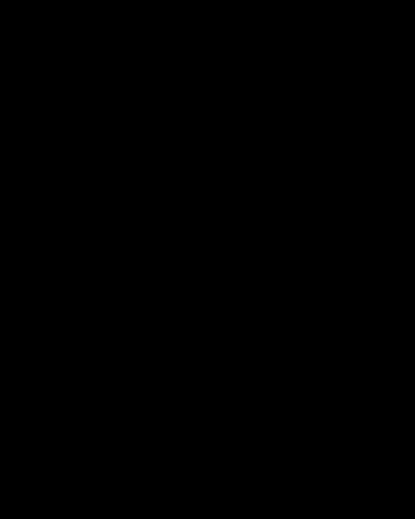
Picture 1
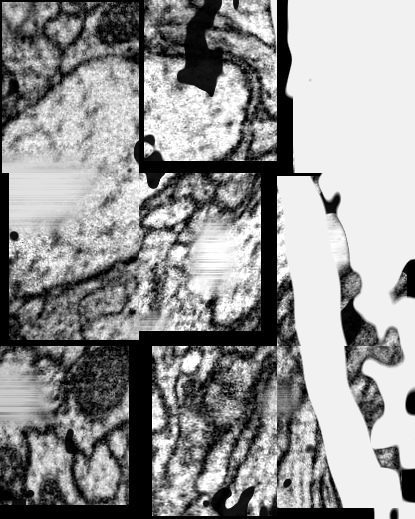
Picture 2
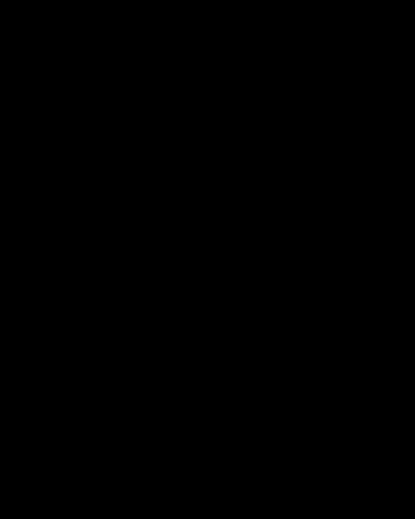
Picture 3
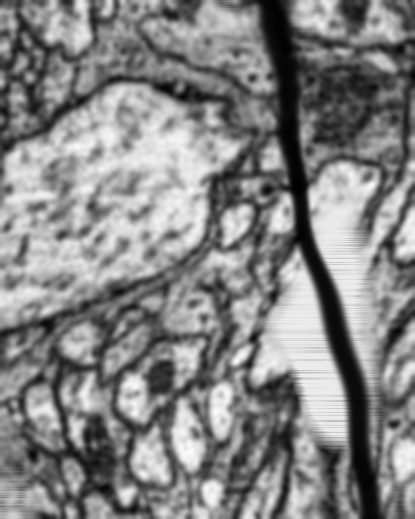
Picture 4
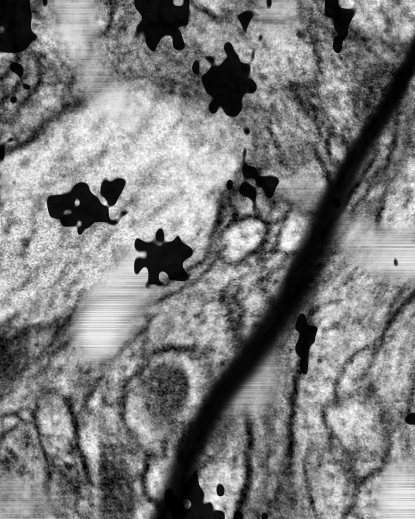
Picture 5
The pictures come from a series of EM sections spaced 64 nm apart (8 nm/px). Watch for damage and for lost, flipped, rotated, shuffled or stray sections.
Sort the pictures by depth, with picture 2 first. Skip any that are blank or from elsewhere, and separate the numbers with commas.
2, 5, 4

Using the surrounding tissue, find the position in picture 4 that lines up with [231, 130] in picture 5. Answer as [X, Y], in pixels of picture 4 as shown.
[238, 118]

